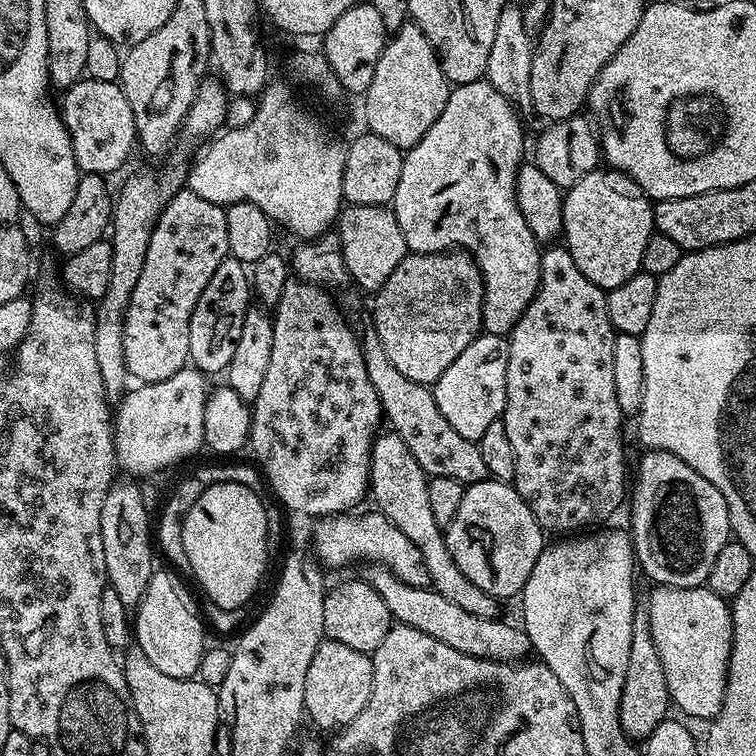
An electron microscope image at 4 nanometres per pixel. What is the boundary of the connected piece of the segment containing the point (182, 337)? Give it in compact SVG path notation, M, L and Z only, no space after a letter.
M181 190L180 193L173 195L168 203L164 205L160 221L156 223L156 229L152 232L152 237L148 243L146 250L146 262L142 266L142 272L138 274L138 280L132 291L132 297L128 303L128 308L124 311L124 337L122 338L122 346L124 347L124 361L128 367L129 377L135 378L137 381L153 384L154 382L162 382L166 378L170 378L174 374L178 374L178 370L182 370L189 363L190 357L190 318L194 306L198 302L198 298L202 294L202 290L206 290L206 282L210 282L210 277L214 275L214 270L218 270L218 266L228 256L228 239L226 238L226 218L224 217L225 209L218 204L206 202L206 198L198 198L198 194Z

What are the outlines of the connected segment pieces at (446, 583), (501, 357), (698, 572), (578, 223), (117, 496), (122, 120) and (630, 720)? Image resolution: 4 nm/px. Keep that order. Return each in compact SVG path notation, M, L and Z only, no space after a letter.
M381 431L372 443L368 478L370 496L376 499L375 507L383 516L390 518L390 522L398 526L398 530L402 530L402 534L406 534L414 546L418 546L418 554L422 554L422 562L426 562L426 574L432 591L442 594L446 602L454 602L454 606L459 606L461 610L478 614L478 618L497 619L501 615L501 601L492 593L474 586L474 582L470 582L470 578L458 570L458 562L454 562L448 549L445 529L434 522L434 510L430 510L430 477L424 473L422 466L418 466L414 454L410 454L406 442L402 442L396 432Z
M481 334L477 336L450 366L438 377L432 393L442 410L442 418L467 440L480 441L490 422L501 419L506 406L506 366L508 365L508 340L503 336Z
M648 450L643 453L645 456L641 458L640 465L636 468L636 485L630 488L630 504L632 500L632 528L630 527L630 537L632 547L635 551L635 563L653 581L656 586L667 586L670 588L702 588L707 585L710 578L710 569L714 566L715 559L718 558L719 551L722 546L730 543L732 536L732 515L728 513L728 503L726 498L722 498L722 490L718 490L718 486L714 486L710 482L706 482L706 478L702 478L702 474L698 474L698 470L694 470L686 462L682 462L682 458L678 458L669 452L657 452Z
M607 166L595 168L586 178L582 178L573 188L564 192L564 231L563 243L568 249L574 266L594 282L594 286L605 290L622 286L626 278L641 271L642 253L646 251L646 242L650 242L654 231L653 201L644 195L625 172L615 171Z
M120 482L113 483L112 487L109 488L106 498L102 502L102 514L100 515L100 533L102 534L102 550L104 551L104 570L103 573L106 577L107 587L113 588L118 594L119 601L122 602L122 606L127 610L135 610L140 607L142 598L144 597L144 591L146 586L150 582L152 573L154 571L154 565L152 565L152 552L154 556L154 532L150 527L150 513L146 510L145 506L142 504L142 496L139 493L140 485L136 482L128 482L132 484L120 484Z
M81 78L63 93L62 119L74 150L76 166L84 174L116 172L137 147L134 114L119 83Z
M640 614L633 622L633 636L630 638L630 658L626 665L625 681L621 690L621 730L632 742L643 742L669 715L670 701L666 674L662 670L662 658L654 646L654 638L648 629L647 615Z

